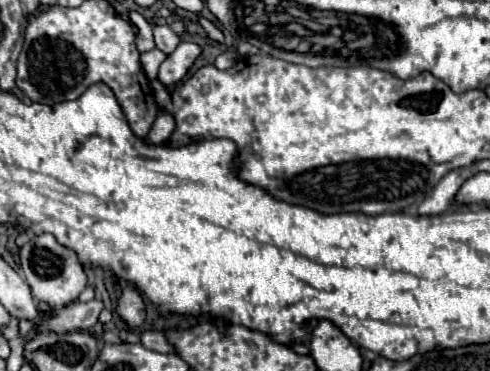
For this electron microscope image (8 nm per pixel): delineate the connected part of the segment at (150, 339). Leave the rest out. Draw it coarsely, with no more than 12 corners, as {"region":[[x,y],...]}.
{"region":[[147,330],[141,344],[149,350],[171,354],[173,344],[161,332]]}

